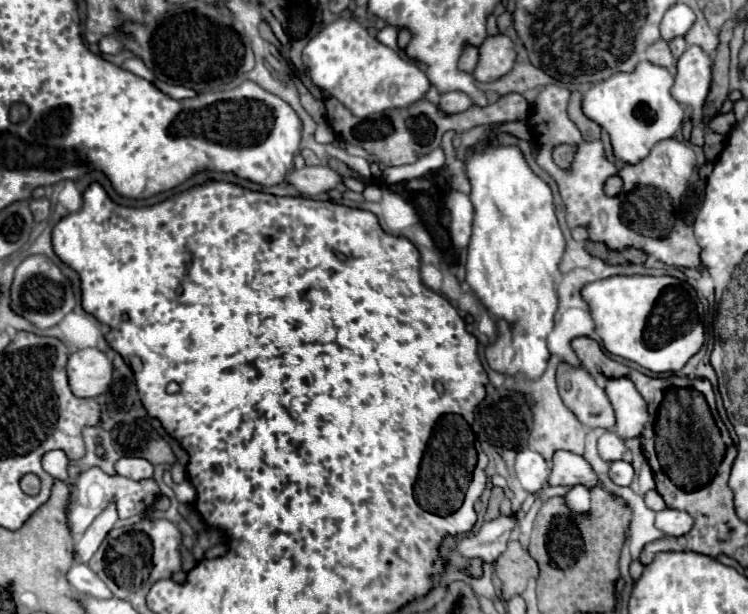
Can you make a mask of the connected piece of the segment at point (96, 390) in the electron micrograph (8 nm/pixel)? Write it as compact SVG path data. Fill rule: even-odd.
M77 350L69 356L67 376L75 396L95 398L107 392L113 378L113 364L101 350Z

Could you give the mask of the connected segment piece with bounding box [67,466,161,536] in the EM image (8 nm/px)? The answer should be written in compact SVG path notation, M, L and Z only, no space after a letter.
M93 466L93 468L87 468L83 470L77 480L75 480L75 486L71 488L71 494L69 494L69 502L67 502L67 524L69 524L69 530L73 536L79 536L83 534L91 522L111 504L115 502L117 504L117 514L121 520L125 518L131 518L135 514L143 514L147 508L153 506L153 502L159 498L159 484L155 482L155 478L145 478L145 480L131 480L131 478L125 478L125 476L119 476L119 474L107 474L103 472L101 468Z

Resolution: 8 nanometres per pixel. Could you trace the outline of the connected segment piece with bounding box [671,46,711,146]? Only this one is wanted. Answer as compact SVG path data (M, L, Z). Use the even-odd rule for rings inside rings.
M689 46L683 56L677 60L677 74L671 94L679 104L693 108L693 134L691 144L703 146L703 124L701 124L701 106L707 98L711 84L711 56L699 46Z

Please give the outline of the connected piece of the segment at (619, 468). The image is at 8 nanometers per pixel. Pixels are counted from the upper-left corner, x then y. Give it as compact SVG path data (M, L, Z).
M613 462L609 468L609 478L617 486L629 486L633 480L633 466L627 462Z

